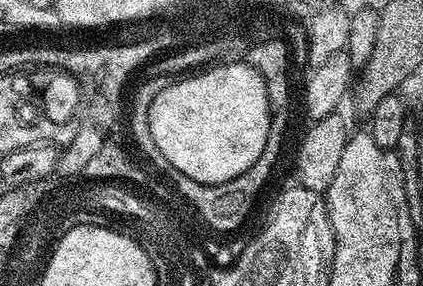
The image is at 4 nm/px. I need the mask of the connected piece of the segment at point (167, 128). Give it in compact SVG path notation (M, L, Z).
M240 65L238 69L218 69L211 77L187 75L184 81L172 80L159 94L151 98L148 109L149 131L152 132L153 143L157 143L161 155L173 164L182 167L189 179L202 185L220 185L241 175L250 168L264 147L268 144L270 131L271 104L265 91L265 83L261 75L251 65Z

